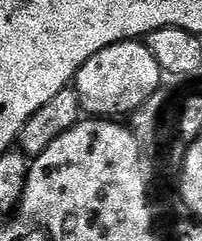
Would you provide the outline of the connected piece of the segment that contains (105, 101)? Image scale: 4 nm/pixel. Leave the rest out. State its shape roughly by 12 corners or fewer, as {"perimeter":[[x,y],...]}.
{"perimeter":[[144,40],[103,47],[77,72],[82,110],[125,119],[163,74]]}

